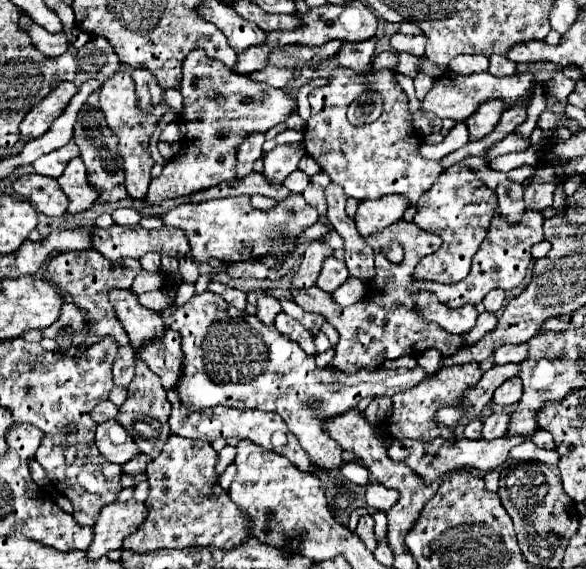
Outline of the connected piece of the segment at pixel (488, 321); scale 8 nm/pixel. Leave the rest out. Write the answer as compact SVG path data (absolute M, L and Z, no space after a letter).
M490 312L480 314L476 326L474 326L470 332L464 334L464 344L462 344L462 346L472 346L472 344L476 344L476 342L478 342L486 332L490 332L496 324L498 324L498 318L496 318L494 314L490 314Z

